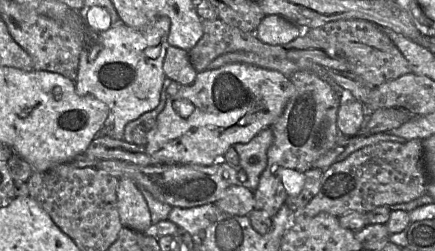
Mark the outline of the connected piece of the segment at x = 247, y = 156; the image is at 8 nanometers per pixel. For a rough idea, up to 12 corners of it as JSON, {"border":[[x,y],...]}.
{"border":[[266,128],[248,143],[233,145],[244,186],[253,192],[267,166],[273,132]]}

